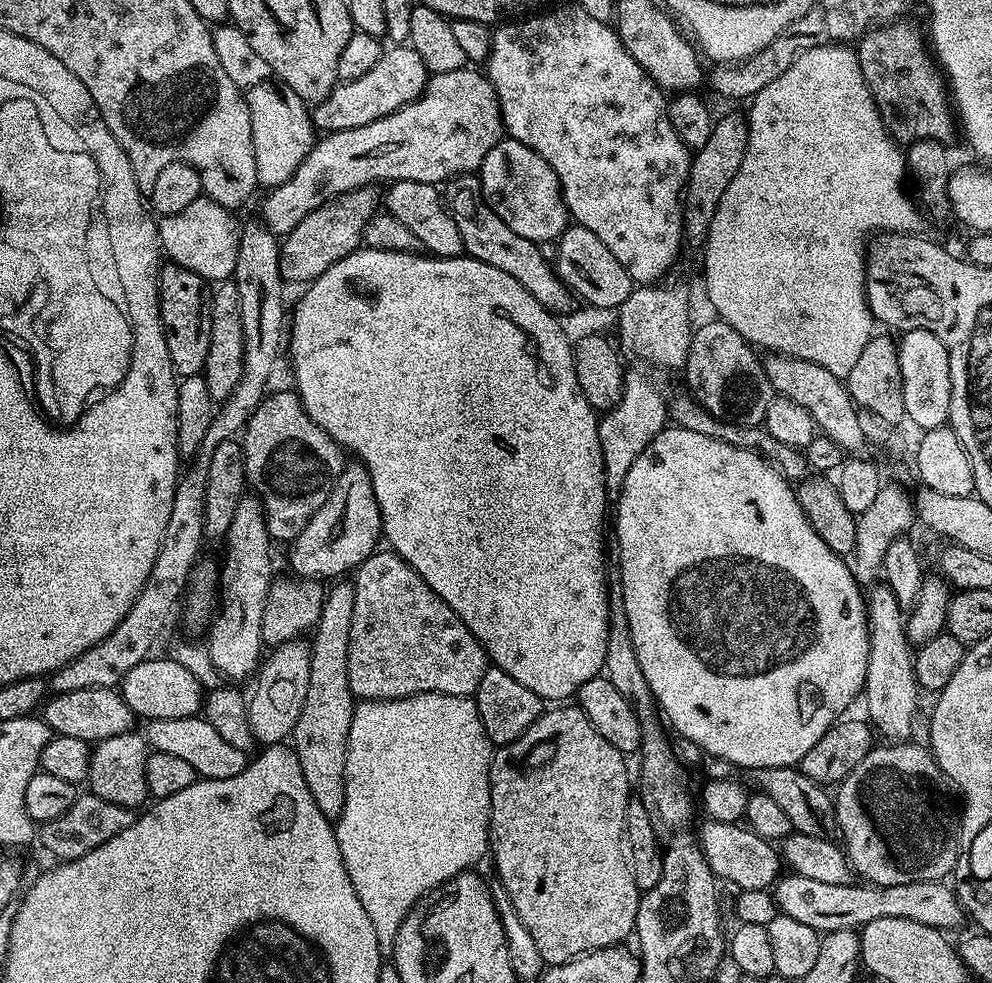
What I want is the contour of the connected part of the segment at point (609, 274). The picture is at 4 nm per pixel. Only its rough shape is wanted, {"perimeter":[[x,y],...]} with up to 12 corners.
{"perimeter":[[569,226],[556,274],[573,297],[619,309],[634,282],[598,234]]}

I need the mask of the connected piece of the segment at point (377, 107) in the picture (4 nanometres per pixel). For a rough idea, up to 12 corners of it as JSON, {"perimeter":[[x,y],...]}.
{"perimeter":[[410,46],[389,47],[362,78],[311,109],[327,134],[378,122],[429,75]]}

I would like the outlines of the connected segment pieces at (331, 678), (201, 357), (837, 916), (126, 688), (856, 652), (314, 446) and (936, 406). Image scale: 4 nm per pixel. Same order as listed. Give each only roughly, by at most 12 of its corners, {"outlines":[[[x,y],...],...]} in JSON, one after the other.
{"outlines":[[[355,587],[324,594],[290,737],[330,821],[344,812]],[[160,270],[160,321],[177,377],[203,373],[210,288]],[[784,874],[779,915],[821,934],[878,918],[949,930],[966,920],[934,880],[834,886]],[[173,658],[138,662],[118,691],[145,721],[197,715],[206,689]],[[666,426],[615,501],[663,719],[799,765],[862,585],[757,452]],[[292,390],[242,429],[244,478],[268,533],[295,540],[345,449]],[[942,338],[898,340],[904,415],[920,430],[948,424],[952,383]]]}

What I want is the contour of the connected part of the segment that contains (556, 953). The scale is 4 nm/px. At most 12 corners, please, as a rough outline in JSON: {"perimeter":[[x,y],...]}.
{"perimeter":[[552,706],[490,766],[545,965],[633,935],[628,764]]}

